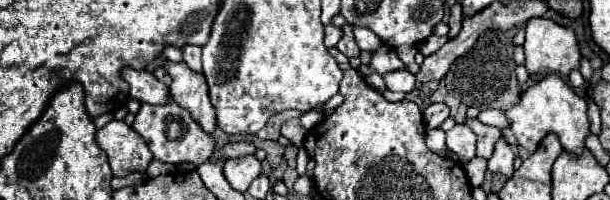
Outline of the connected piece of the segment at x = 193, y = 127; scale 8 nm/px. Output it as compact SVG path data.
M169 97L169 103L165 105L147 105L143 103L135 115L133 129L145 139L147 147L151 149L153 157L163 163L205 163L213 151L215 151L215 137L207 131L201 131L203 127L193 119L193 115L175 103L173 97Z

